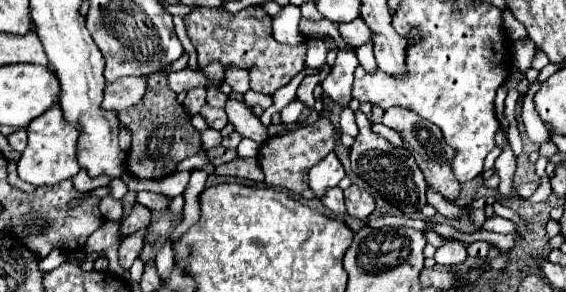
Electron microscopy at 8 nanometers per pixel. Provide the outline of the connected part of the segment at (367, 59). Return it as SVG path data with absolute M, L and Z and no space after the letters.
M365 45L365 47L359 47L356 49L357 59L359 59L359 65L367 71L367 73L377 73L377 63L375 63L375 57L373 57L373 45Z

